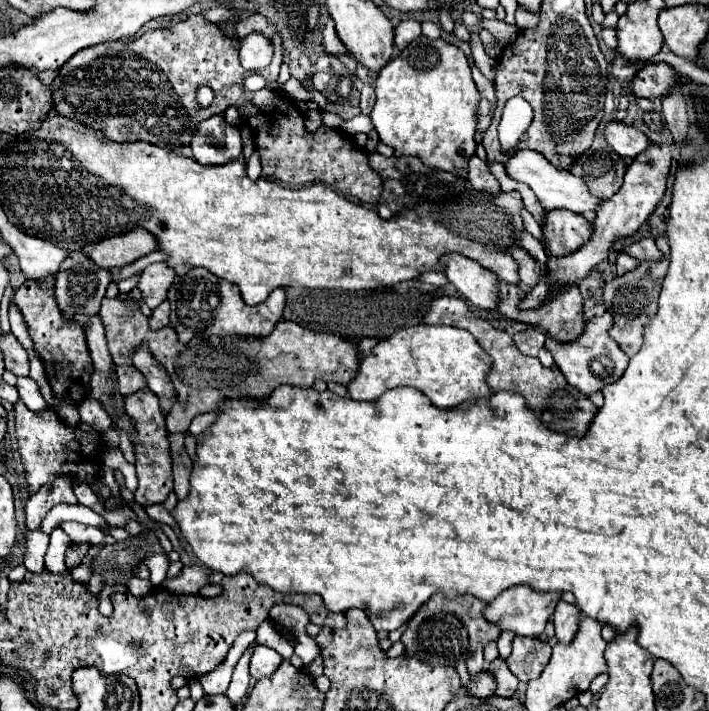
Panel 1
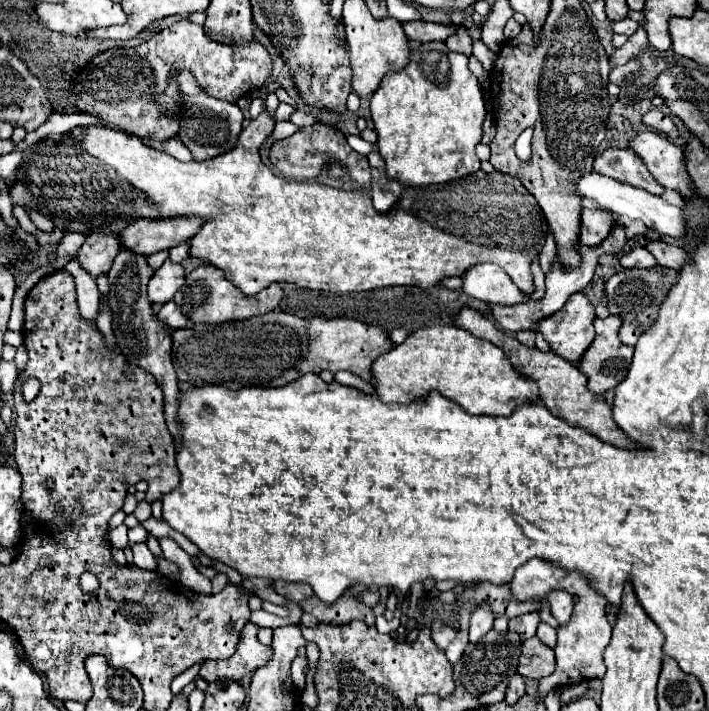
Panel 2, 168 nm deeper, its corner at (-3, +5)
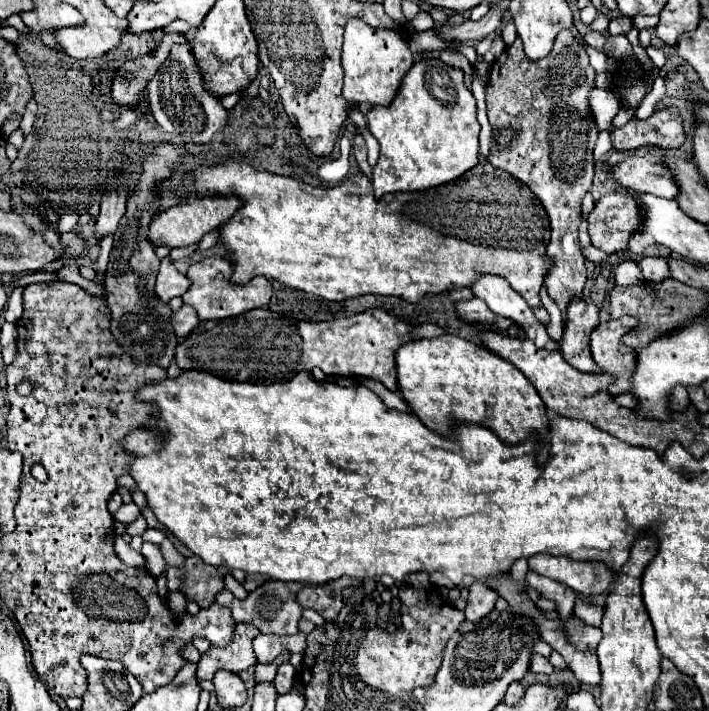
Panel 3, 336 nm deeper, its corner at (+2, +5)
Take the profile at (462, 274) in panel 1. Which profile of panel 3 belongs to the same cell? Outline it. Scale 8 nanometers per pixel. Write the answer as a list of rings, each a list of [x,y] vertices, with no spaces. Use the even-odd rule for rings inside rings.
[[[485,273],[477,277],[477,281],[471,285],[471,291],[475,297],[483,299],[493,313],[513,319],[519,327],[523,327],[523,331],[527,331],[527,337],[535,345],[547,345],[549,333],[545,325],[535,319],[525,299],[503,277]]]

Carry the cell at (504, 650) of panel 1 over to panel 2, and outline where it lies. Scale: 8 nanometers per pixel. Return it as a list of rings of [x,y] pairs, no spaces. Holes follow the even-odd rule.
[[[528,613],[528,615],[522,615],[522,617],[510,619],[510,629],[514,629],[522,639],[532,639],[536,635],[538,623],[540,623],[538,613]]]

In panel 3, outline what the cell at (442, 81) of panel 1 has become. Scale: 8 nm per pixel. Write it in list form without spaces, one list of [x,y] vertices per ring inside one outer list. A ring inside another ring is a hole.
[[[421,59],[413,63],[413,67],[401,79],[401,87],[395,95],[395,101],[387,107],[373,107],[367,113],[367,125],[381,147],[379,161],[373,167],[373,191],[377,199],[385,193],[423,191],[449,183],[477,165],[481,125],[477,123],[475,97],[465,87],[465,75],[461,73],[461,69],[453,69],[441,59]],[[439,95],[455,95],[455,101],[445,103],[439,99]]]

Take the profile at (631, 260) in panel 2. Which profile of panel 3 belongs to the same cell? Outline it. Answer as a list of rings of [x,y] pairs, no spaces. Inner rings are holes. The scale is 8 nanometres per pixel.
[[[641,257],[637,265],[641,267],[645,281],[663,281],[669,277],[669,267],[663,257]]]

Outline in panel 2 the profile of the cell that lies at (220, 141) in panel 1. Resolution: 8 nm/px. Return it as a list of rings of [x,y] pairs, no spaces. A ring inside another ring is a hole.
[[[178,69],[178,73],[174,73],[174,81],[178,85],[178,91],[182,93],[182,107],[178,111],[178,119],[180,119],[178,137],[182,143],[190,147],[196,161],[212,159],[212,157],[218,157],[234,149],[238,143],[238,135],[244,129],[244,115],[240,107],[234,103],[226,103],[226,101],[218,101],[210,97],[198,85],[196,77],[186,69]]]

